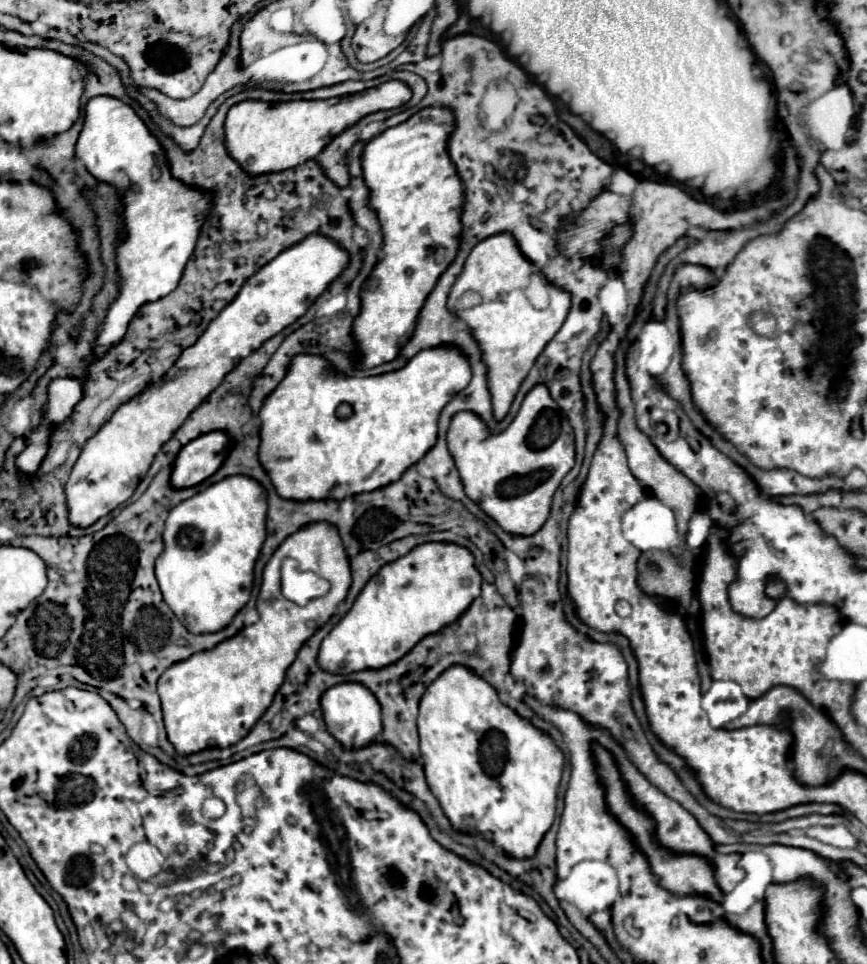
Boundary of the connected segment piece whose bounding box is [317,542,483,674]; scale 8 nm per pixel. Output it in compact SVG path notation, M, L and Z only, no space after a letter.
M427 542L415 546L407 556L401 556L395 562L385 564L361 590L353 608L343 616L343 620L327 634L319 650L319 666L327 672L357 672L365 668L383 668L399 658L403 658L421 638L427 634L439 632L443 626L455 622L469 604L481 592L481 574L475 568L475 558L469 548L453 542Z

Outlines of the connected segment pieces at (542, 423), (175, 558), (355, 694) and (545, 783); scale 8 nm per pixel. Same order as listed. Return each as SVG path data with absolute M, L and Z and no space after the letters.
M543 384L531 388L513 422L505 428L505 432L499 434L493 434L489 426L483 424L479 416L475 416L475 412L457 412L447 430L447 444L455 458L455 466L465 486L465 494L473 502L477 502L491 518L495 518L505 532L519 536L535 534L545 524L545 520L549 518L553 494L559 488L563 476L575 464L573 428L559 410L559 406L555 404L555 400L551 398L551 394L547 392L547 388L543 388Z
M227 476L207 490L177 504L165 522L163 552L155 562L155 576L169 608L179 622L193 634L217 632L225 628L233 616L249 602L253 588L253 566L265 542L267 518L267 492L251 476Z
M343 682L333 688L329 688L321 696L321 708L323 718L327 724L327 730L343 744L343 748L363 748L371 744L381 734L381 706L373 692L359 684L359 682Z
M461 664L447 668L447 672L443 672L437 680L433 680L429 684L427 692L423 694L421 704L419 704L419 738L421 738L421 756L423 756L427 784L431 788L431 792L435 794L435 798L441 802L441 808L447 814L447 818L451 820L451 824L463 832L491 832L493 842L509 856L515 856L515 858L533 856L543 834L551 828L551 824L555 820L557 786L563 776L563 752L559 750L555 740L549 734L545 734L543 730L539 730L537 726L533 726L527 718L519 716L513 708L507 708L505 704L501 704L495 688L487 680L483 680L481 676L475 676L475 672L471 672L471 668L463 668Z

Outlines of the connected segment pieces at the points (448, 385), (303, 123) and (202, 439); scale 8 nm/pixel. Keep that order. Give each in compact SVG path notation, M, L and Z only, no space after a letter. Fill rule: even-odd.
M451 344L447 346L439 346L439 348L427 348L423 352L419 352L417 356L413 356L403 368L395 370L395 372L387 372L387 374L379 374L379 376L343 376L339 374L335 368L331 368L331 364L327 364L327 360L323 360L323 356L311 356L311 354L299 354L291 360L291 366L287 370L287 376L283 378L283 382L273 390L273 394L267 396L267 400L263 402L263 408L259 412L259 420L261 420L261 448L259 448L259 460L263 464L263 468L267 470L275 490L279 496L287 498L287 500L323 500L323 498L335 498L335 500L343 500L347 496L353 494L361 494L361 492L371 492L377 490L381 486L387 486L395 480L401 478L401 474L417 464L433 446L437 440L437 420L439 414L443 410L443 406L457 394L461 392L471 380L471 366L467 364L467 356L463 356L463 352L459 352L459 348L451 348ZM339 404L349 404L353 408L353 414L349 418L339 418L335 414L335 410L339 408Z
M389 80L357 94L327 100L289 100L275 104L263 100L243 100L235 104L227 114L227 148L231 156L245 168L245 172L253 176L265 172L281 172L317 158L335 136L357 124L367 114L401 108L409 100L411 88L407 88L407 84L401 80Z
M209 432L191 440L173 464L171 484L175 488L201 484L221 468L227 452L231 452L231 438L225 432Z

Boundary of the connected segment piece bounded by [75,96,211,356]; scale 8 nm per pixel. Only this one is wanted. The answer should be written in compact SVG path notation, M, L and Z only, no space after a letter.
M95 96L85 106L85 124L79 134L75 146L77 158L89 168L89 172L109 184L117 184L119 190L125 192L125 240L117 248L117 264L121 272L121 292L119 298L107 312L103 330L97 338L95 354L105 354L111 346L115 346L127 332L127 326L133 314L141 304L159 300L173 292L179 284L183 268L195 250L195 240L199 240L199 216L207 212L207 196L203 192L191 192L191 188L183 188L175 176L171 176L171 168L167 168L167 156L163 156L161 142L151 134L145 122L137 116L137 112L113 96Z

